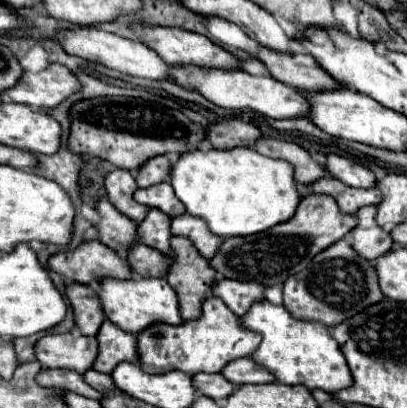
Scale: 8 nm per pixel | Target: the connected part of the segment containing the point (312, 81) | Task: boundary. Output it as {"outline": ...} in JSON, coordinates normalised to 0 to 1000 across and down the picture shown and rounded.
{"outline":[[[720,100],[715,125],[686,127],[666,125],[656,115],[636,115],[631,125],[636,150],[651,154],[651,164],[666,174],[666,184],[681,199],[695,199],[725,218],[740,223],[818,223],[818,218],[843,218],[848,208],[828,208],[828,199],[813,184],[799,184],[789,164],[779,164],[779,150],[749,130],[742,110]]]}

